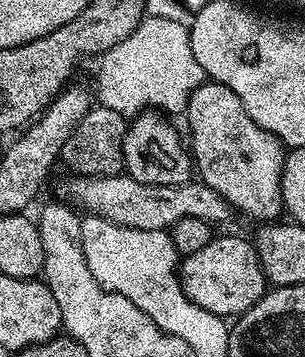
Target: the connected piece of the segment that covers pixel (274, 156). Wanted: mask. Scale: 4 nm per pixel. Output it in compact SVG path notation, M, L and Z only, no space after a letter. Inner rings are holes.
M203 82L195 92L190 93L184 119L190 123L191 136L190 140L188 136L188 144L192 149L192 160L196 165L196 172L198 168L199 174L202 175L199 176L201 183L216 190L216 194L225 198L235 213L243 212L244 215L258 220L254 222L277 221L283 211L282 171L287 154L282 141L273 133L262 129L249 117L241 104L241 99L228 86L215 82Z

